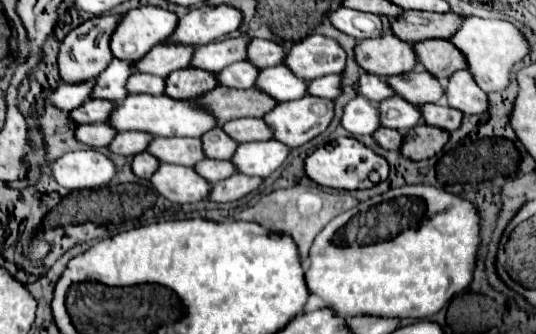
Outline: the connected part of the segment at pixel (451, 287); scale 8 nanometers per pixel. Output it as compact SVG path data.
M410 184L410 186L402 186L398 188L398 192L410 192L408 196L418 196L426 202L426 214L422 218L422 222L419 222L419 226L416 228L408 228L404 232L400 232L400 236L392 238L392 240L386 240L386 242L380 242L380 244L348 244L348 248L340 248L340 244L336 244L336 232L340 232L340 228L344 228L348 216L354 216L354 212L346 214L344 216L344 222L340 218L332 220L314 240L312 244L312 252L310 252L310 268L306 270L306 282L308 282L308 288L312 294L318 294L320 298L324 298L332 310L336 310L338 316L342 318L350 318L354 314L370 314L370 316L398 316L398 318L428 318L432 314L436 314L438 310L442 310L450 300L452 296L456 296L458 292L466 290L472 282L472 276L474 276L474 268L476 268L476 260L478 260L478 246L480 246L480 212L478 212L478 206L472 204L470 200L462 198L462 196L456 196L452 192L448 192L446 188L432 188L432 184Z

